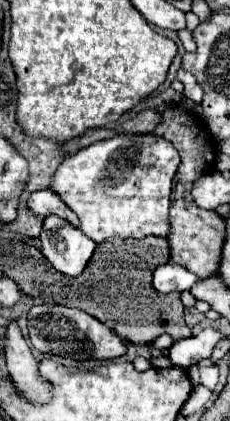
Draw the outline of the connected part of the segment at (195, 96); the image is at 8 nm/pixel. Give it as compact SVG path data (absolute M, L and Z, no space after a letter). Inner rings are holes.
M183 68L177 72L177 80L183 82L183 86L185 86L183 96L187 96L189 100L193 100L195 104L201 104L201 100L203 100L203 90L201 90L201 86L197 84L197 80L195 80L191 74L187 74Z

